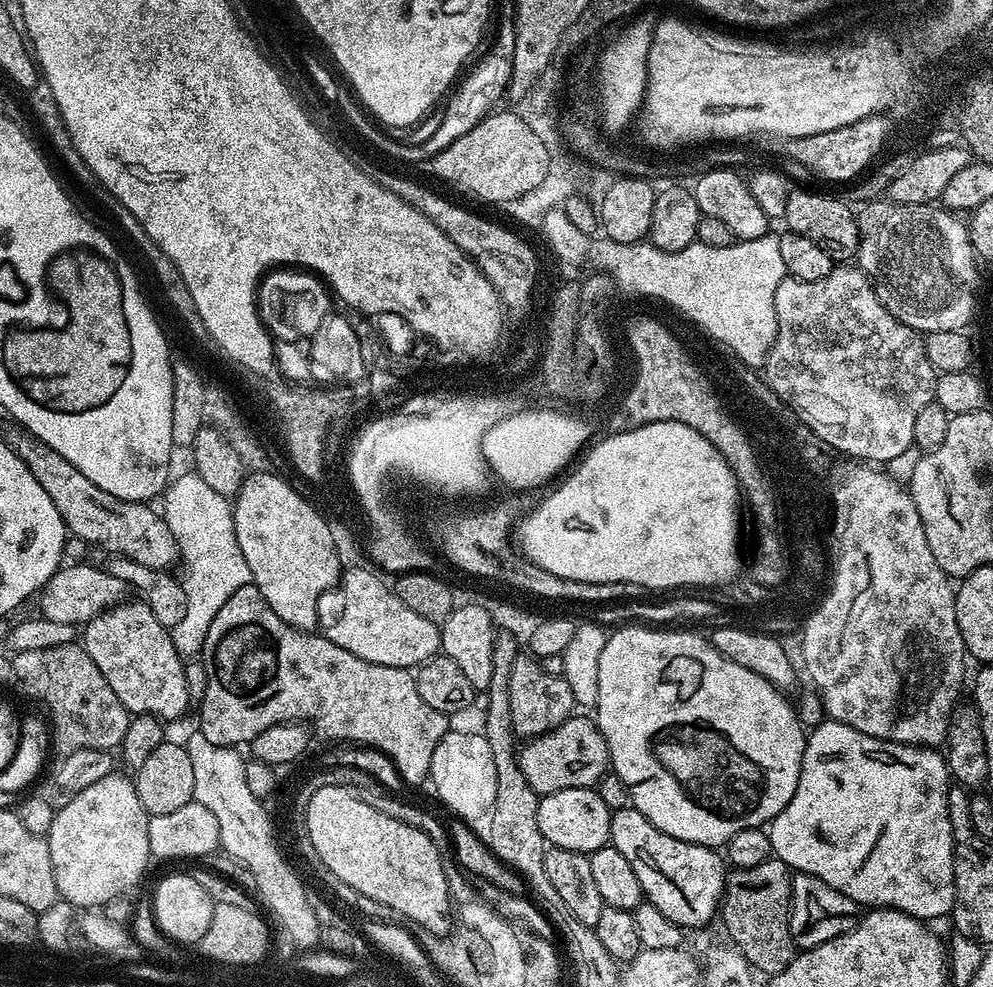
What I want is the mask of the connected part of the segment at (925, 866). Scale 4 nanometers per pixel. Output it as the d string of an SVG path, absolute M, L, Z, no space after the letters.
M821 719L816 729L807 733L802 754L802 770L798 774L798 786L794 790L794 798L767 825L766 831L775 859L787 864L796 872L814 874L814 878L822 878L826 886L834 886L846 898L850 898L858 906L874 908L893 908L912 916L921 922L932 922L939 916L947 917L954 906L956 891L954 890L954 870L952 869L952 827L948 813L948 790L950 777L948 764L936 748L922 748L918 744L899 744L882 738L874 738L870 734L862 734L862 730L854 730L854 726L846 726L837 720Z

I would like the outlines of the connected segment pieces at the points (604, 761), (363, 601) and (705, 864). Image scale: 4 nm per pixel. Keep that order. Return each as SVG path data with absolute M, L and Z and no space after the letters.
M573 714L556 728L533 736L519 749L520 769L539 797L549 796L558 790L596 788L609 771L608 747L595 719Z
M365 566L349 567L342 576L344 588L344 605L340 613L332 620L332 625L326 629L326 635L334 646L342 646L342 650L350 650L357 658L366 658L366 662L374 662L378 666L394 666L415 670L425 664L434 655L440 652L440 625L430 622L430 618L422 618L415 610L410 610L402 598L396 596L391 587L388 588L370 572Z
M631 806L613 811L610 844L638 874L644 900L656 906L670 922L689 930L702 927L712 915L717 915L726 879L726 864L717 849L670 838L670 834L662 834L654 822Z

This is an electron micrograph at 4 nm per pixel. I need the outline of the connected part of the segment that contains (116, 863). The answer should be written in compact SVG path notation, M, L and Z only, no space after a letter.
M111 774L104 778L98 779L94 782L94 786L86 786L86 790L82 790L78 794L74 794L69 800L63 801L56 808L56 817L50 826L48 835L46 837L48 845L50 846L50 862L54 866L54 882L56 883L56 891L59 899L65 900L68 904L72 905L76 910L99 909L101 905L110 902L115 896L127 893L128 887L131 884L136 884L140 880L140 875L148 868L148 860L150 861L150 842L148 841L148 821L150 817L144 811L142 802L138 802L138 794L136 793L135 783L131 779L128 780L124 776L117 776Z

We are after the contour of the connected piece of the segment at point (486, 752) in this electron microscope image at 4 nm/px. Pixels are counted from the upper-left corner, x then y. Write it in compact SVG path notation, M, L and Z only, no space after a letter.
M449 730L438 742L434 758L430 758L428 780L437 798L453 812L453 817L465 822L476 822L479 816L487 817L498 794L498 777L494 766L494 750L490 750L490 742L486 742L483 731Z

